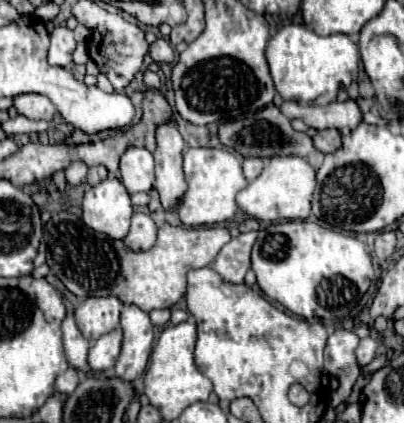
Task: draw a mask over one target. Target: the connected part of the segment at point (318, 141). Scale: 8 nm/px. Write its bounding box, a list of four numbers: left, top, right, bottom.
[313,129,341,153]

